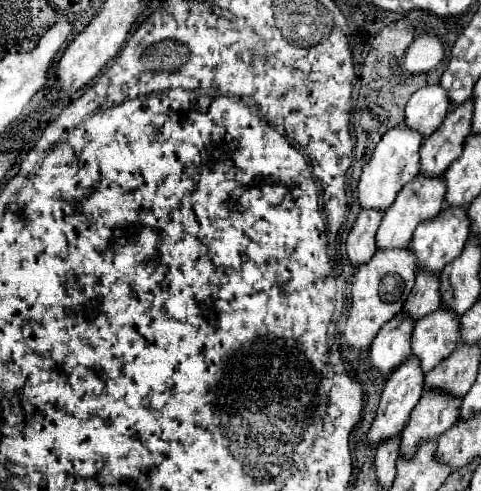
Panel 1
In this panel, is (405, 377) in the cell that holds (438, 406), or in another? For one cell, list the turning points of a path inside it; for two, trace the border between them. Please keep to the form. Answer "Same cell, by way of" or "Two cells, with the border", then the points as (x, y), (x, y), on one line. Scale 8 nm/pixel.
Two cells, with the border (400, 434), (409, 422), (412, 410), (420, 401), (424, 388)

